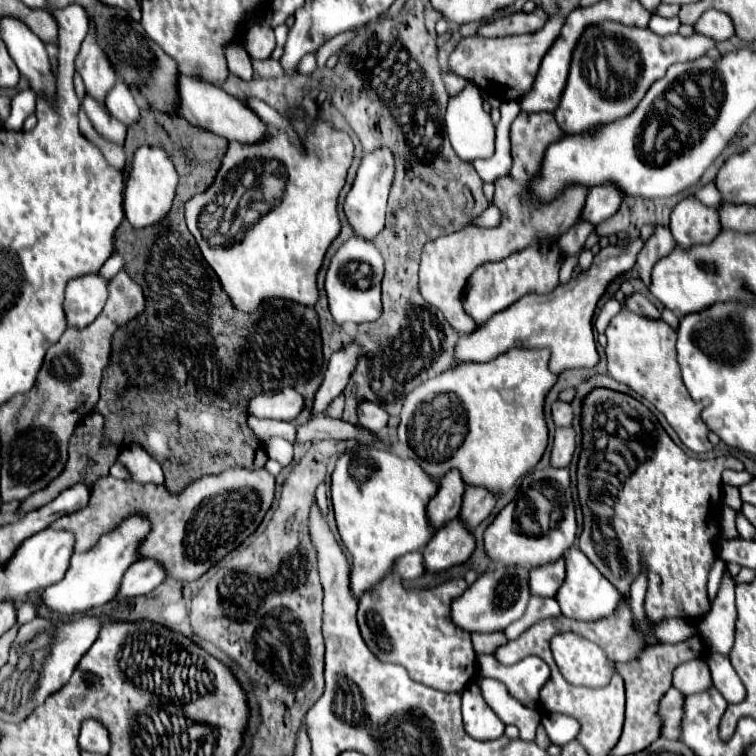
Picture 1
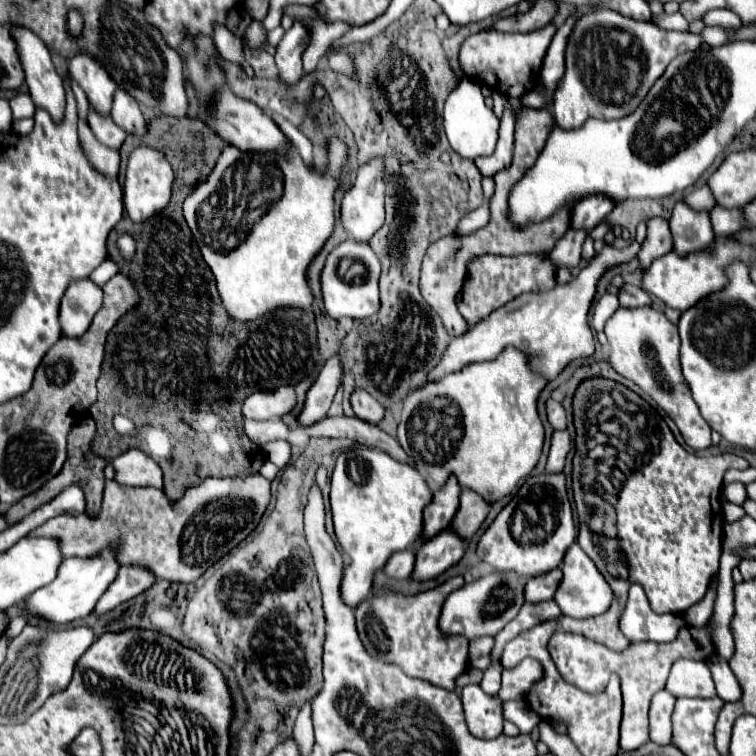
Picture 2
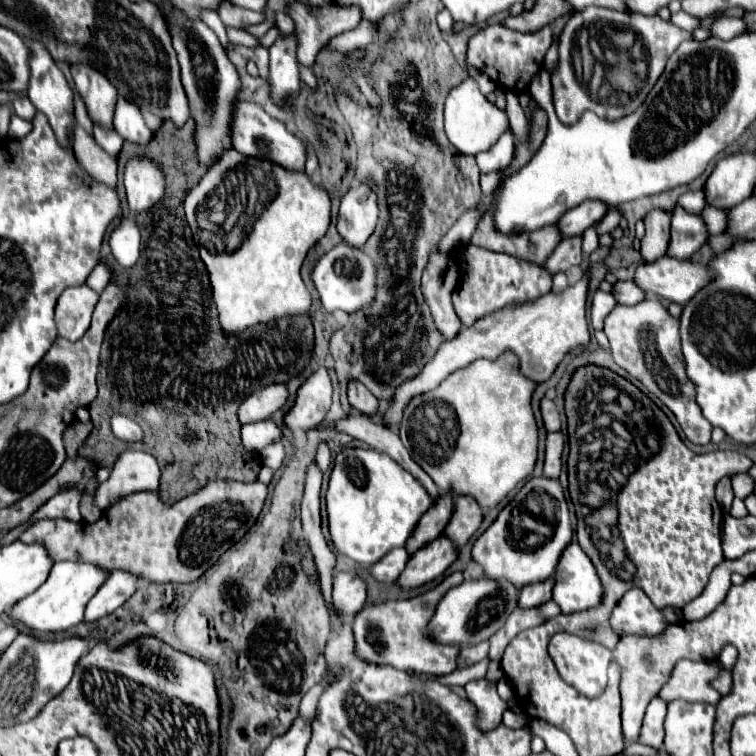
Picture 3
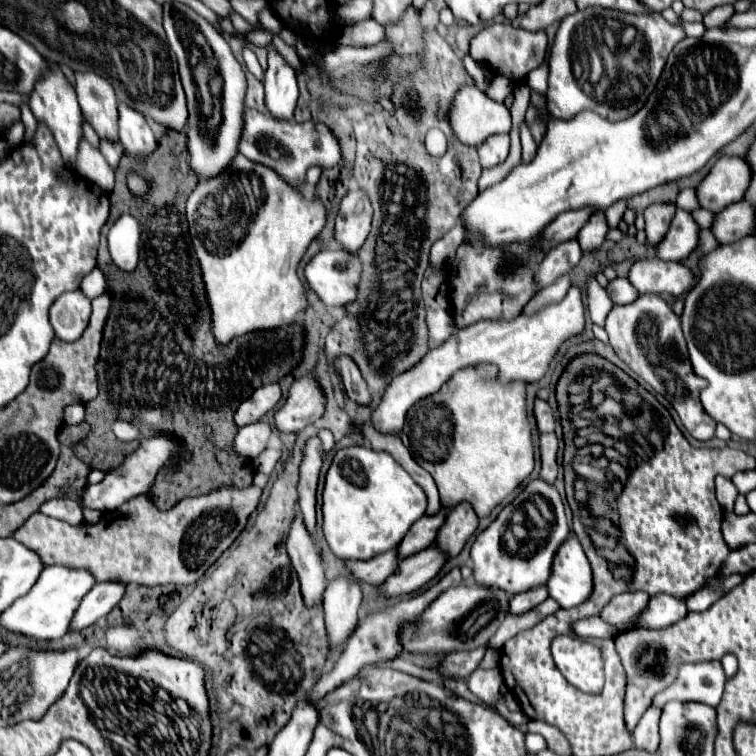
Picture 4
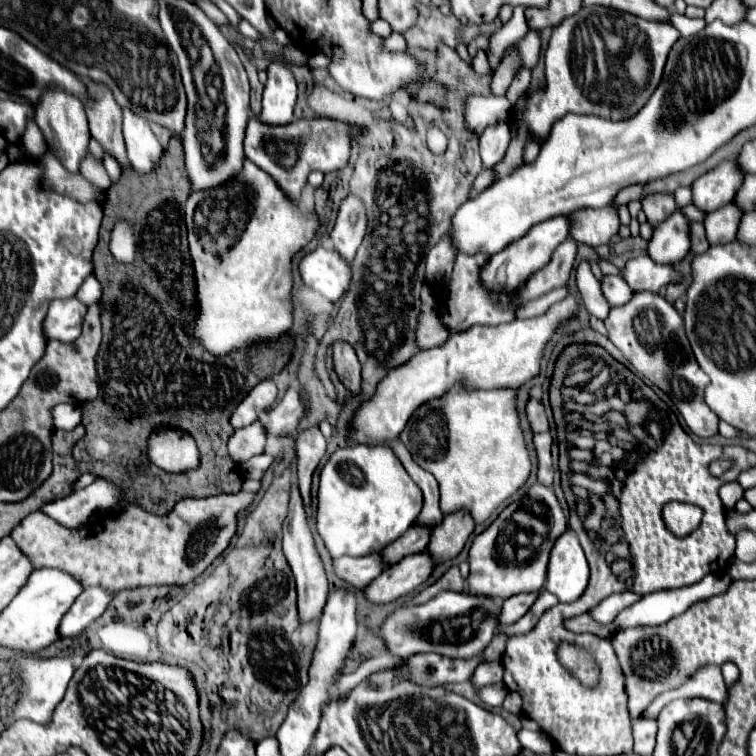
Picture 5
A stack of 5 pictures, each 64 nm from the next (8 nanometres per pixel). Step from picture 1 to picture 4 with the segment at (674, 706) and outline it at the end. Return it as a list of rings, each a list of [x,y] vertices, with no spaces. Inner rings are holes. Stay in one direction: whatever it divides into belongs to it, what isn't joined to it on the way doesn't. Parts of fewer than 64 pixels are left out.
[[[654,704],[644,712],[644,716],[640,718],[640,722],[638,722],[638,726],[636,726],[634,734],[632,734],[636,748],[656,752],[658,742],[660,742],[660,734],[658,734],[660,714],[662,714],[662,710],[656,708]]]

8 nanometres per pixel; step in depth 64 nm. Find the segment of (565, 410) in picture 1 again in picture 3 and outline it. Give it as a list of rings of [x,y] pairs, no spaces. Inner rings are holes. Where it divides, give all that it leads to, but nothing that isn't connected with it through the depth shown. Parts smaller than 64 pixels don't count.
[[[548,398],[542,400],[542,418],[544,418],[544,426],[546,426],[548,432],[556,432],[556,430],[562,428],[560,410],[558,410],[558,406],[556,406],[552,400],[548,400]]]

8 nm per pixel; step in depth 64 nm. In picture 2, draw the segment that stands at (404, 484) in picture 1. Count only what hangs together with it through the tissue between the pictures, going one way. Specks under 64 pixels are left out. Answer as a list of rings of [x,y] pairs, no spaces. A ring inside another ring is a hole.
[[[350,448],[336,458],[332,472],[330,506],[336,540],[350,554],[352,562],[344,570],[342,598],[358,606],[372,590],[374,574],[384,568],[394,552],[408,550],[422,540],[422,510],[432,500],[432,488],[410,464],[398,462],[376,448]]]

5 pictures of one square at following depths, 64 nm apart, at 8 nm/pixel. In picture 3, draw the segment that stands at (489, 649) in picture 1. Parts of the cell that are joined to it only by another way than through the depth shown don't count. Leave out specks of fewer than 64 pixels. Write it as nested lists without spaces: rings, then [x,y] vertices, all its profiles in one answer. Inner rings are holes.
[[[488,640],[480,642],[480,644],[474,644],[474,646],[466,646],[462,648],[460,652],[460,658],[458,658],[458,668],[466,668],[466,666],[472,666],[480,660],[484,660],[488,656]]]

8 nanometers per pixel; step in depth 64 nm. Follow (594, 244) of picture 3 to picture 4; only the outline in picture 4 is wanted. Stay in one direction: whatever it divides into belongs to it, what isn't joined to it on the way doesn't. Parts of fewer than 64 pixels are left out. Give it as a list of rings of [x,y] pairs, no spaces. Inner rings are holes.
[[[596,212],[596,214],[586,222],[586,226],[580,230],[580,234],[578,234],[578,242],[580,242],[582,250],[584,250],[584,252],[592,252],[592,250],[600,248],[600,244],[604,242],[606,232],[608,232],[608,226],[606,226],[604,212]]]

